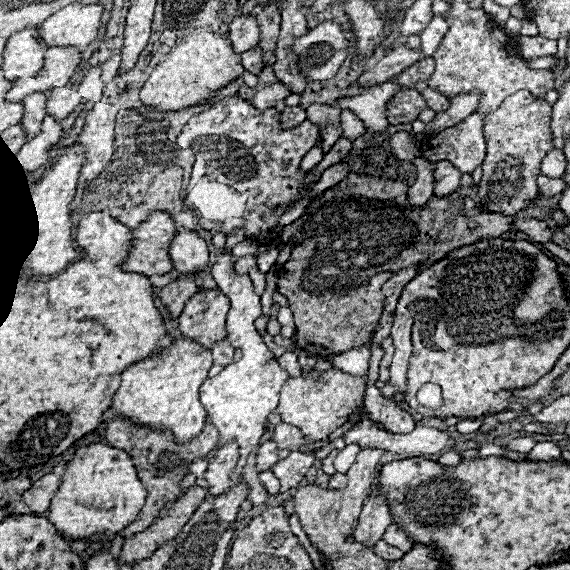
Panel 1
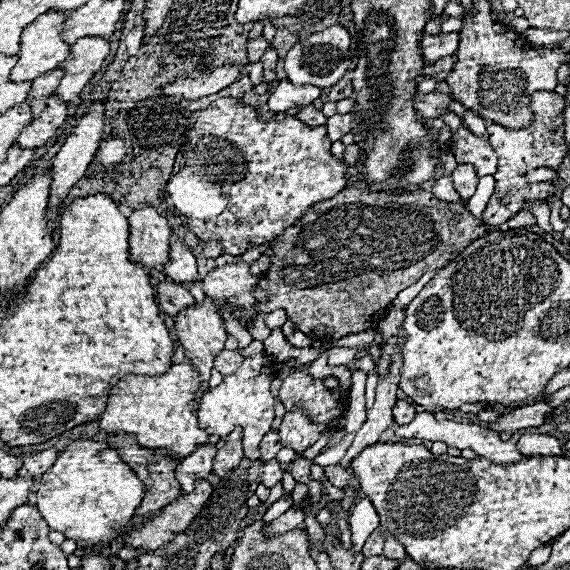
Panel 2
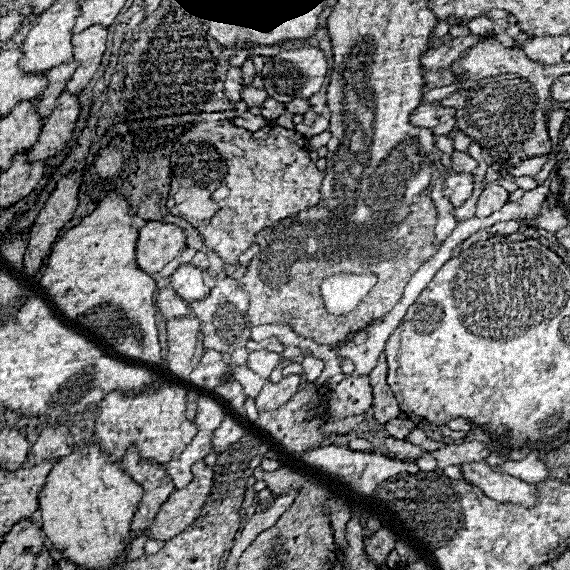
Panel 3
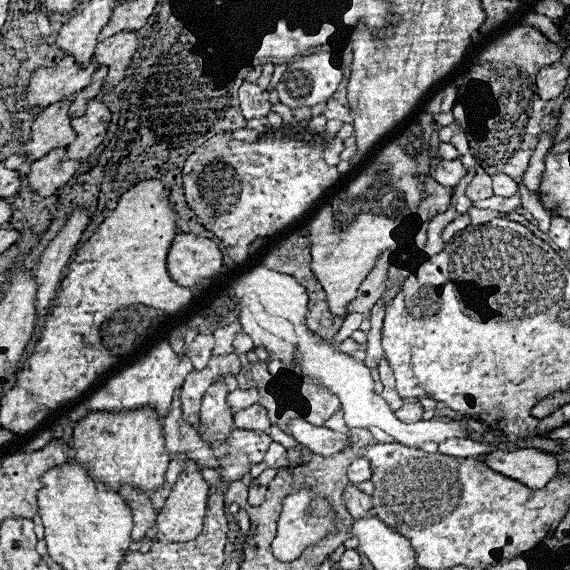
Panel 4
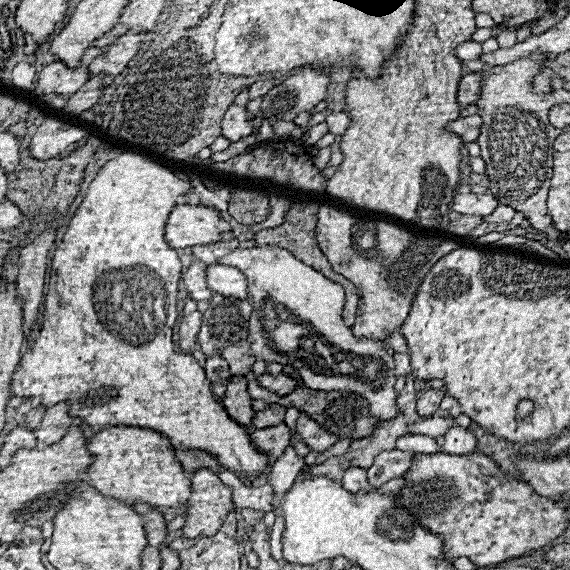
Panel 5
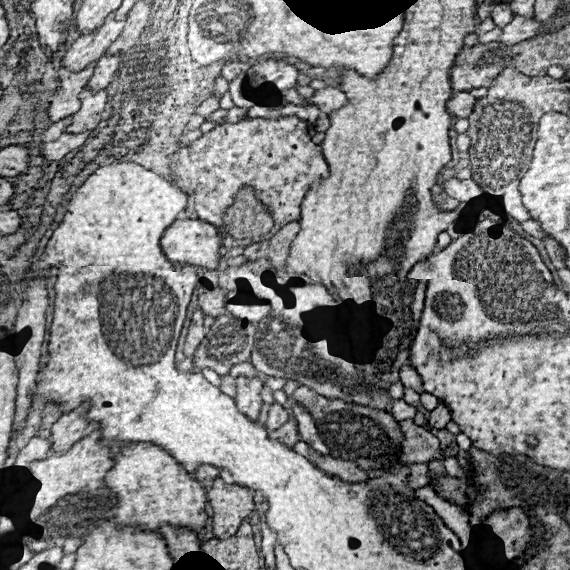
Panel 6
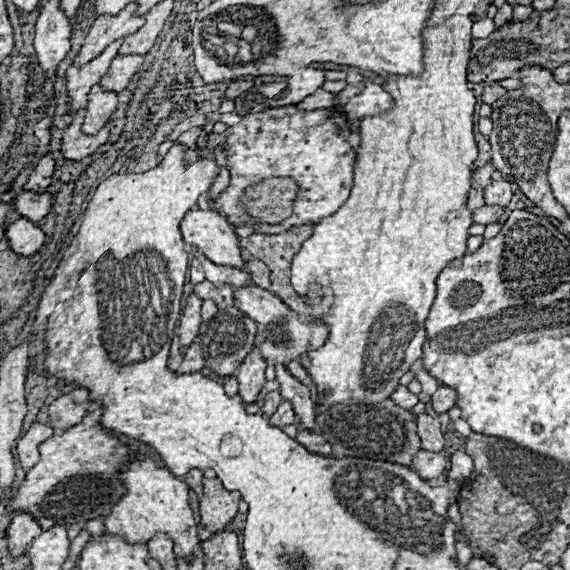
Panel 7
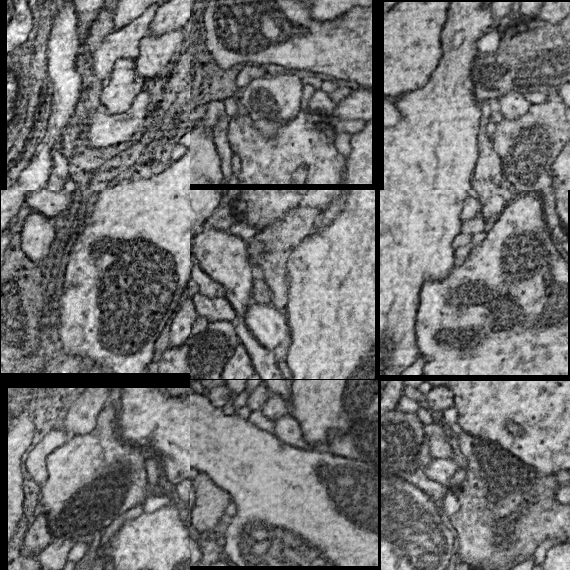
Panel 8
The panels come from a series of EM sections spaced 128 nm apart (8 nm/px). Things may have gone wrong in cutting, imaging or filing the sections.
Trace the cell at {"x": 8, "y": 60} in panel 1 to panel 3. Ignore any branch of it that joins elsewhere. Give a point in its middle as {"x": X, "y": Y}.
{"x": 50, "y": 42}

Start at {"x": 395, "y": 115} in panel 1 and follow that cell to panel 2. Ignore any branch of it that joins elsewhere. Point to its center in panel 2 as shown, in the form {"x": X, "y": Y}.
{"x": 430, "y": 106}

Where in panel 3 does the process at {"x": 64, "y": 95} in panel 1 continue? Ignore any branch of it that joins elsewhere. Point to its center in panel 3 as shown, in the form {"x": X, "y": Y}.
{"x": 87, "y": 48}

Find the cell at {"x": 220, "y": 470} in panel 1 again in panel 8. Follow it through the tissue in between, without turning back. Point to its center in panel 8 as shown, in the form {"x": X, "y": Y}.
{"x": 241, "y": 367}

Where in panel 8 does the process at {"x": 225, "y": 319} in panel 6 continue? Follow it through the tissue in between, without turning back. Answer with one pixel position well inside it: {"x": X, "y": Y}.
{"x": 201, "y": 359}

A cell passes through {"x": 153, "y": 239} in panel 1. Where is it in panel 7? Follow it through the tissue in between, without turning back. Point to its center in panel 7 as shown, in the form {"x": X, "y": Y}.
{"x": 209, "y": 229}

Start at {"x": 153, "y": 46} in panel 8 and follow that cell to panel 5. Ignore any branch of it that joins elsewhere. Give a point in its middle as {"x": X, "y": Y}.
{"x": 83, "y": 101}

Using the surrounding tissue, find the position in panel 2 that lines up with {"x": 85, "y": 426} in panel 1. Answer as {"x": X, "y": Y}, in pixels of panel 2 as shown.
{"x": 79, "y": 417}

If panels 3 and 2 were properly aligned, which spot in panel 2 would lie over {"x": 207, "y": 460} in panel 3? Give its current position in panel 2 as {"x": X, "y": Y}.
{"x": 211, "y": 476}

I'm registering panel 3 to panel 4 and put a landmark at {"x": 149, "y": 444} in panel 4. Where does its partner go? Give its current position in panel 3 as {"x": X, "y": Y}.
{"x": 164, "y": 441}

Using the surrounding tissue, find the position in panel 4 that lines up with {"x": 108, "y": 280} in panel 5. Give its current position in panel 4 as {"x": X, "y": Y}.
{"x": 120, "y": 312}

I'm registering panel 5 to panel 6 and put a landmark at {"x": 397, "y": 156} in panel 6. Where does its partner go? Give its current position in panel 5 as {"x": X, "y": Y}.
{"x": 414, "y": 182}

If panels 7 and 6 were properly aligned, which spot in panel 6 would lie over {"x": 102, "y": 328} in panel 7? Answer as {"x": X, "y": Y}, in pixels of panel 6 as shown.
{"x": 109, "y": 333}

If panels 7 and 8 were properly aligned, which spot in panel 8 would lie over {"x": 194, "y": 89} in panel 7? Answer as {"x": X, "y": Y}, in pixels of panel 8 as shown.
{"x": 203, "y": 72}

